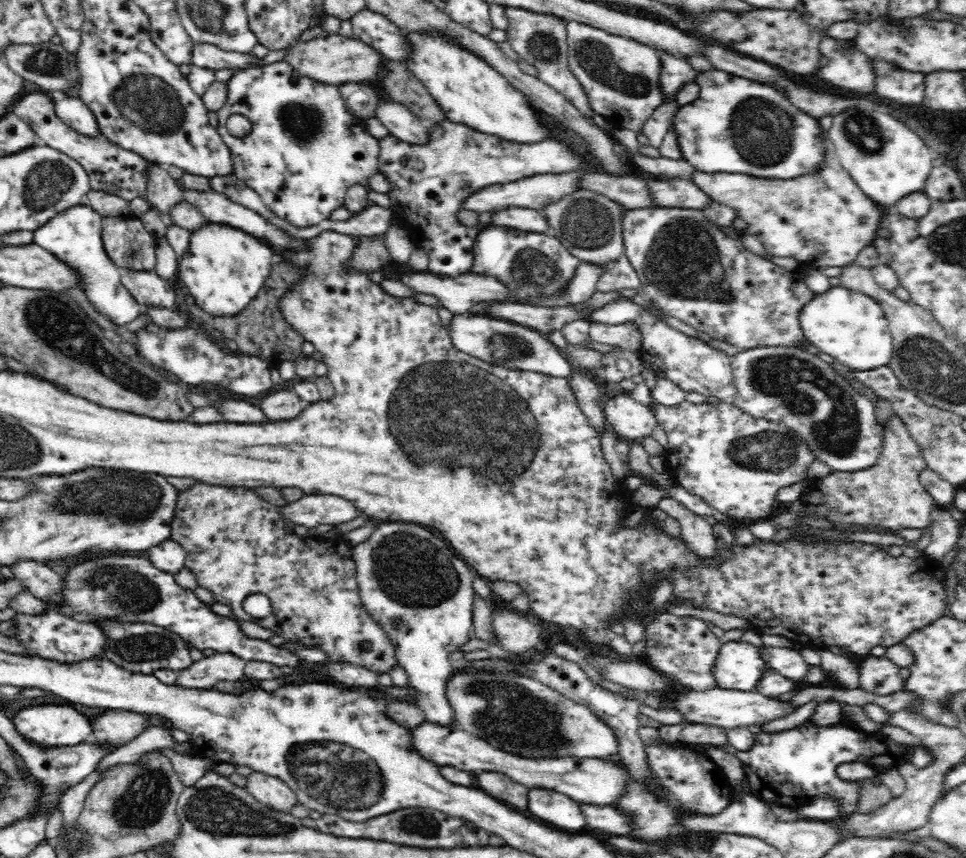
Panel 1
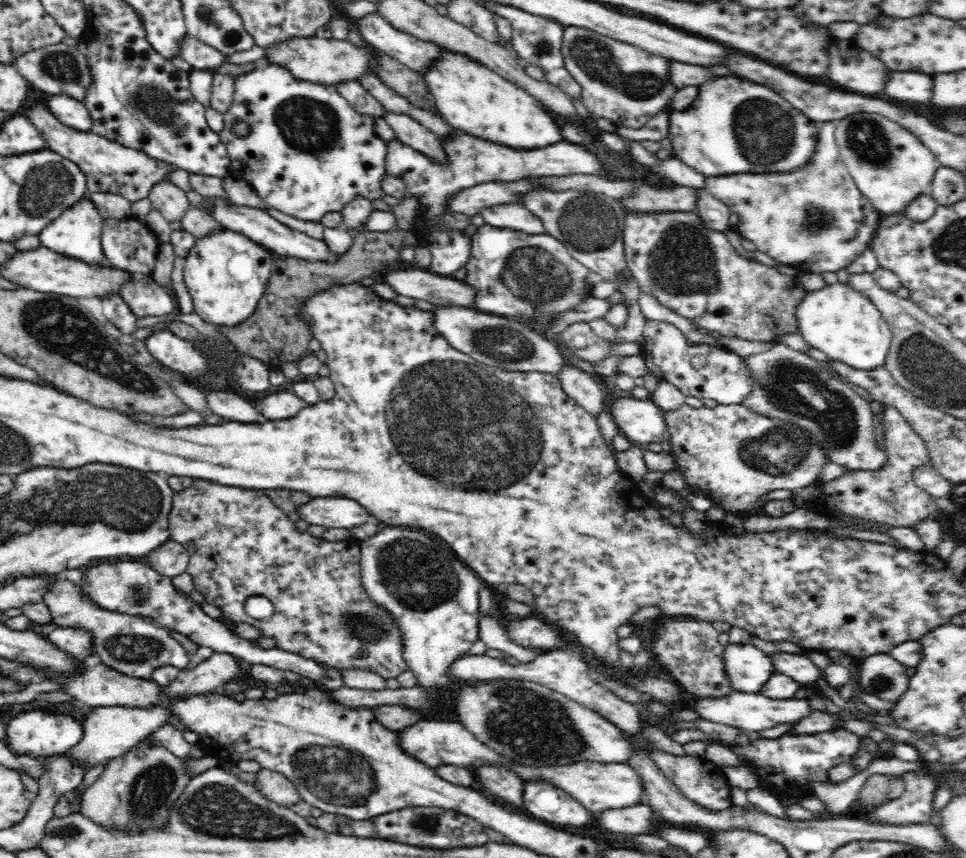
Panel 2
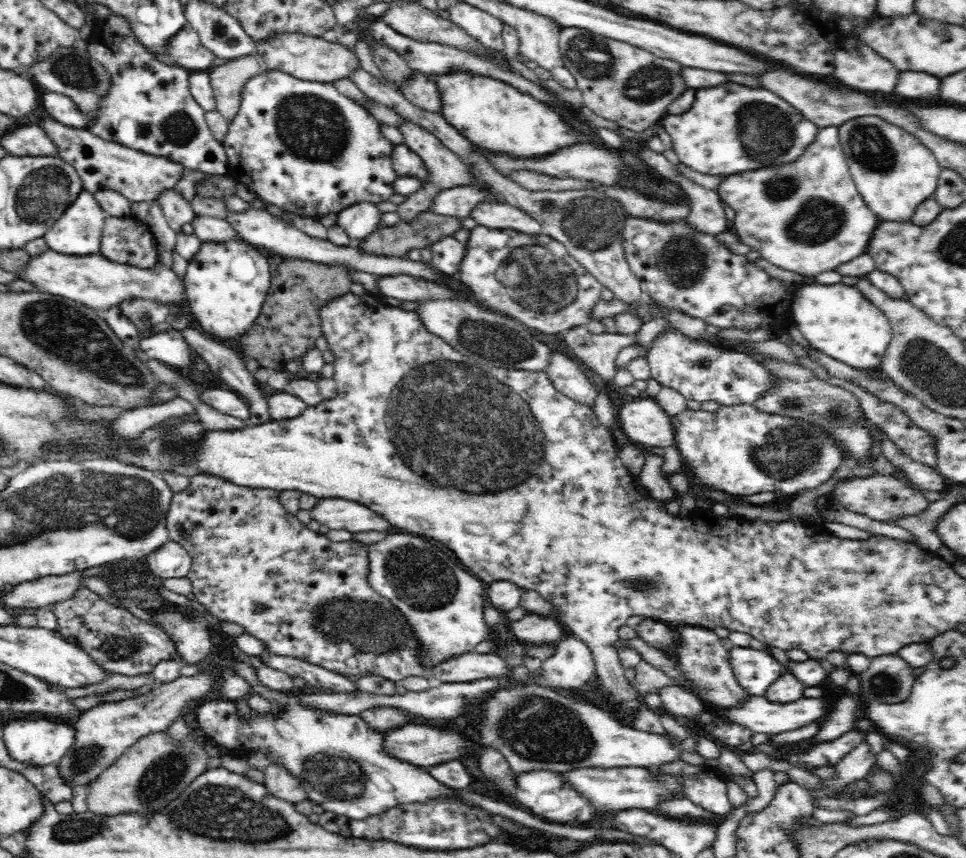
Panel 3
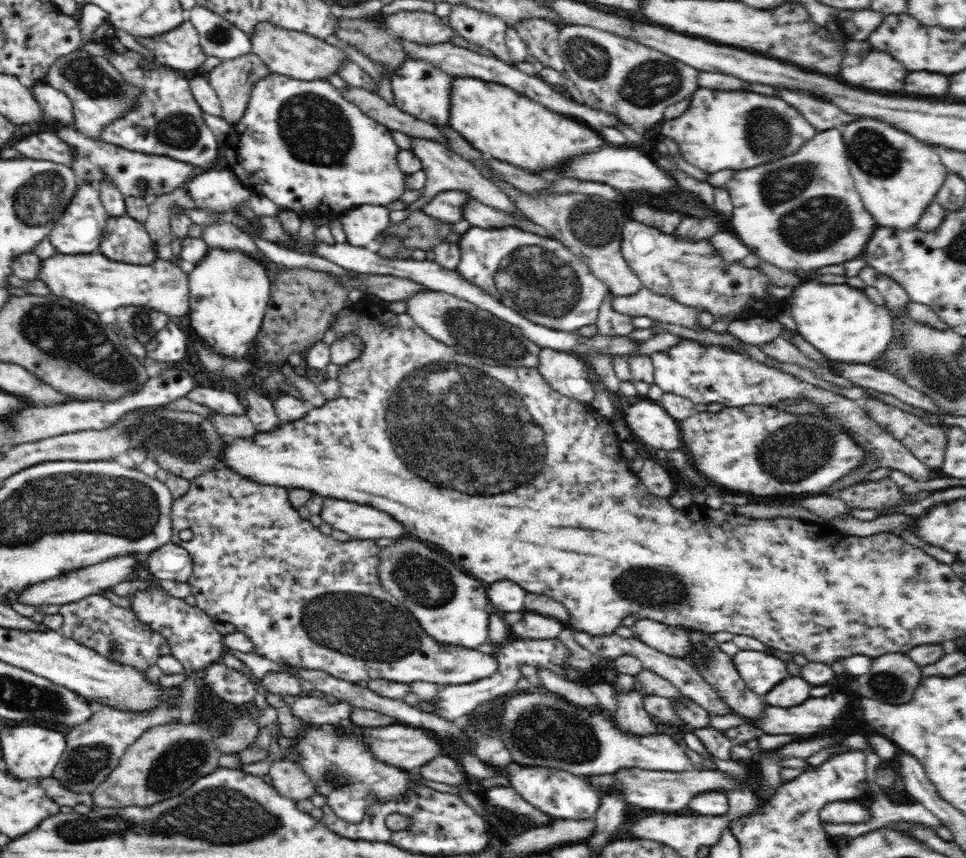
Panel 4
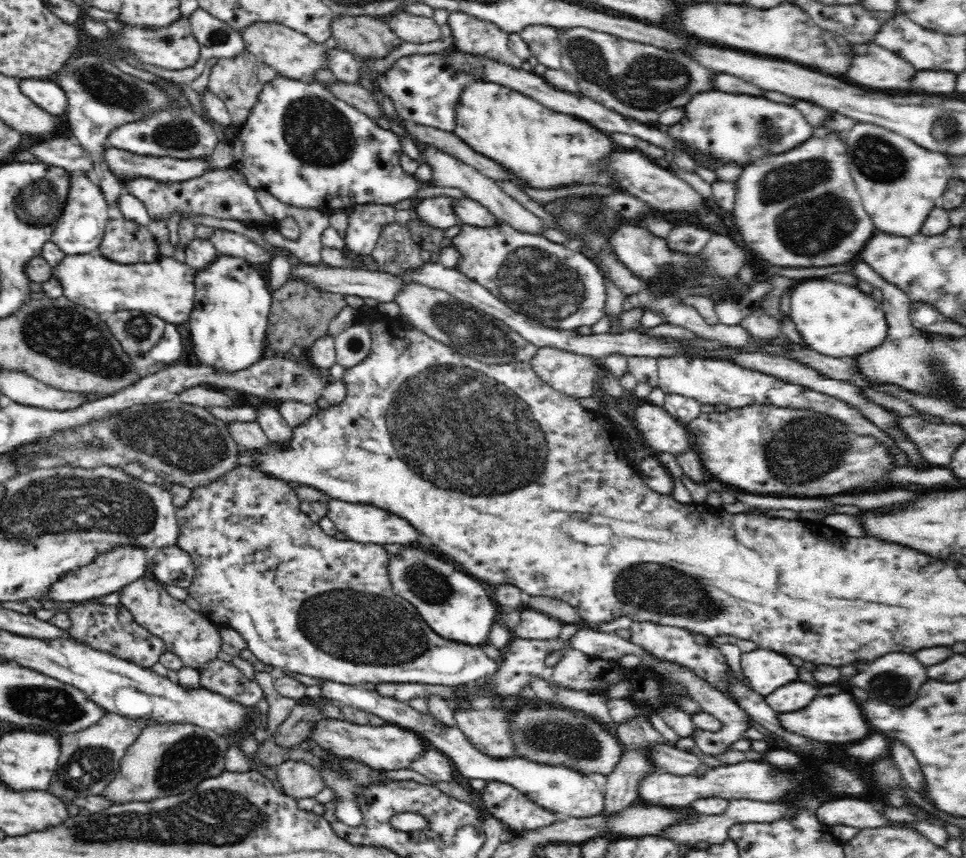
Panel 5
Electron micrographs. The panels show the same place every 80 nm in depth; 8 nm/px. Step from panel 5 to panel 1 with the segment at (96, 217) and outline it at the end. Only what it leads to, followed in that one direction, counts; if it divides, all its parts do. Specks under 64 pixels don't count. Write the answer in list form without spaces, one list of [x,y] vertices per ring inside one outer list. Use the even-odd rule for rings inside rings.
[[[89,204],[72,206],[36,229],[33,232],[34,243],[48,253],[56,255],[74,271],[78,271],[84,281],[83,290],[98,312],[114,324],[125,325],[142,314],[142,309],[128,290],[121,285],[119,270],[105,252],[101,238],[102,217]]]

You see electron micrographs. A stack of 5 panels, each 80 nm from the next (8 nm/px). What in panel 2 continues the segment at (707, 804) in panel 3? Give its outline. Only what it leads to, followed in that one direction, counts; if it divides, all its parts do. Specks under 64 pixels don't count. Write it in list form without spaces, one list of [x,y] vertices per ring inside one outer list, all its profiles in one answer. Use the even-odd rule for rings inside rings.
[[[654,751],[651,759],[658,765],[658,768],[665,774],[666,778],[677,786],[682,794],[705,809],[720,812],[733,806],[730,788],[724,771],[720,765],[710,762],[707,758],[694,756],[675,756],[665,751]]]

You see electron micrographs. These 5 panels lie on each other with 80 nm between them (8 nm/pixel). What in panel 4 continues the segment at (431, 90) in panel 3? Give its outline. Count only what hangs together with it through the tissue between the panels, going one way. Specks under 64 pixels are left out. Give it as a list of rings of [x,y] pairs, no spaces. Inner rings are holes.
[[[407,57],[394,72],[389,74],[388,79],[394,95],[394,106],[418,120],[439,127],[450,126],[454,76],[446,74],[427,60]]]

